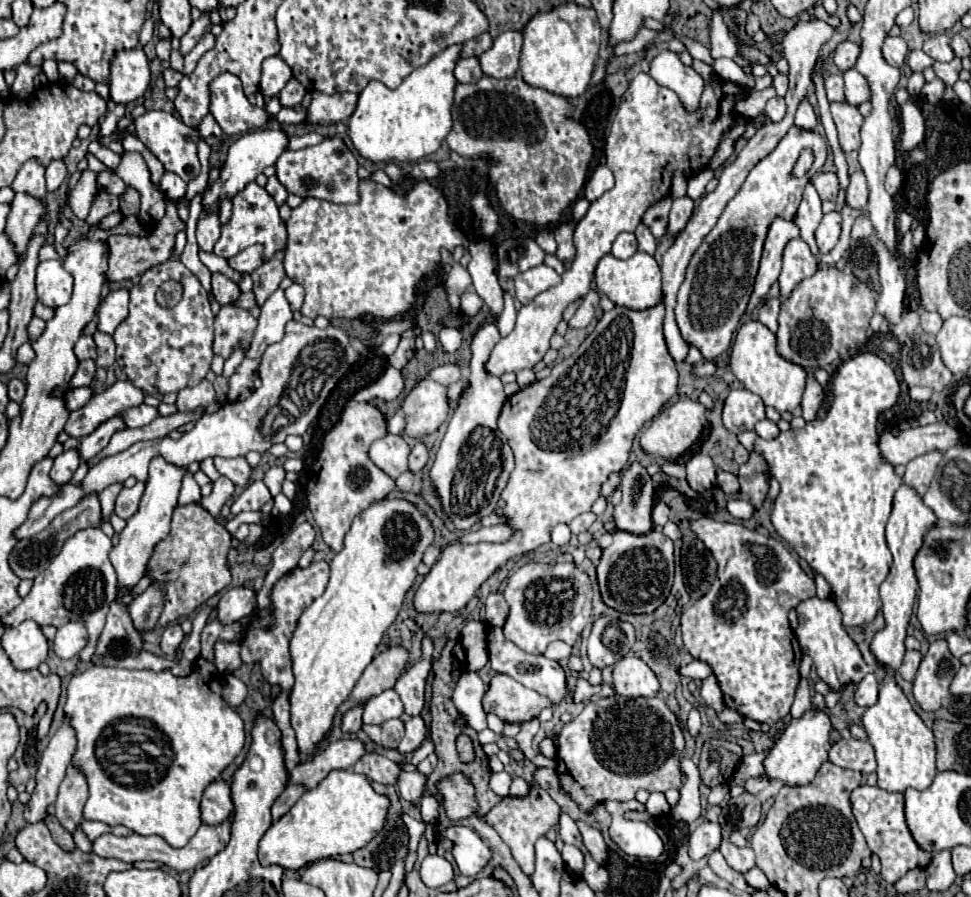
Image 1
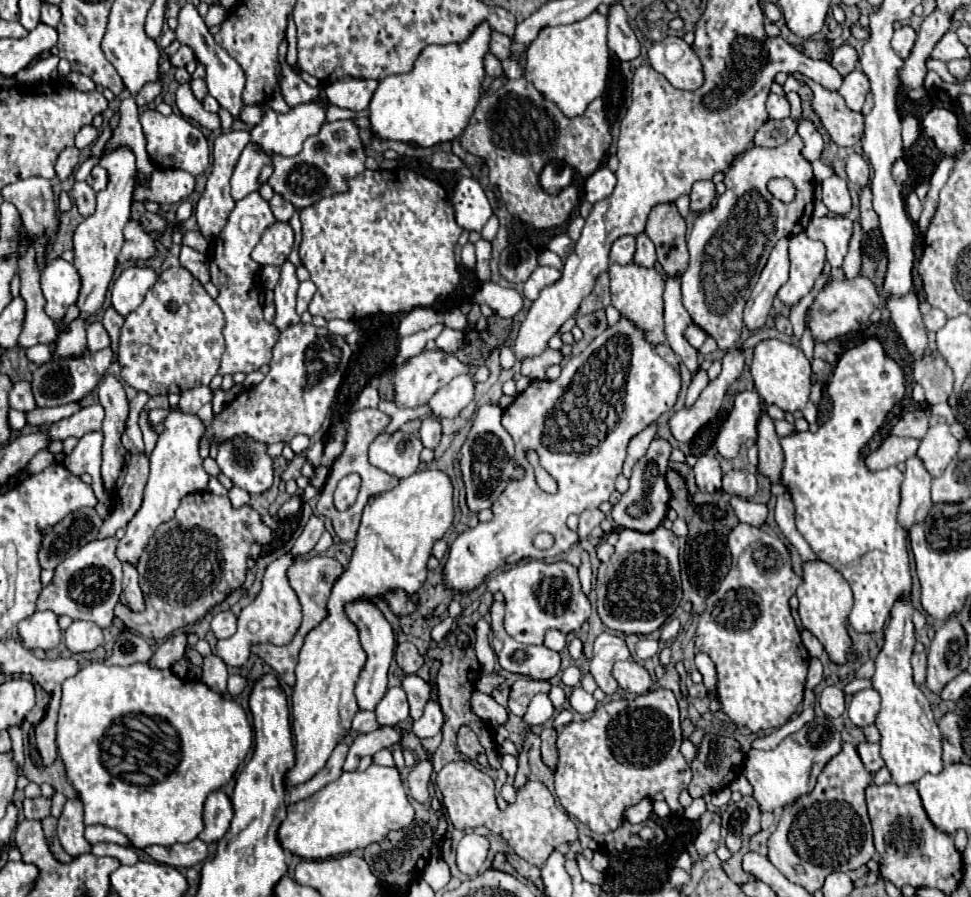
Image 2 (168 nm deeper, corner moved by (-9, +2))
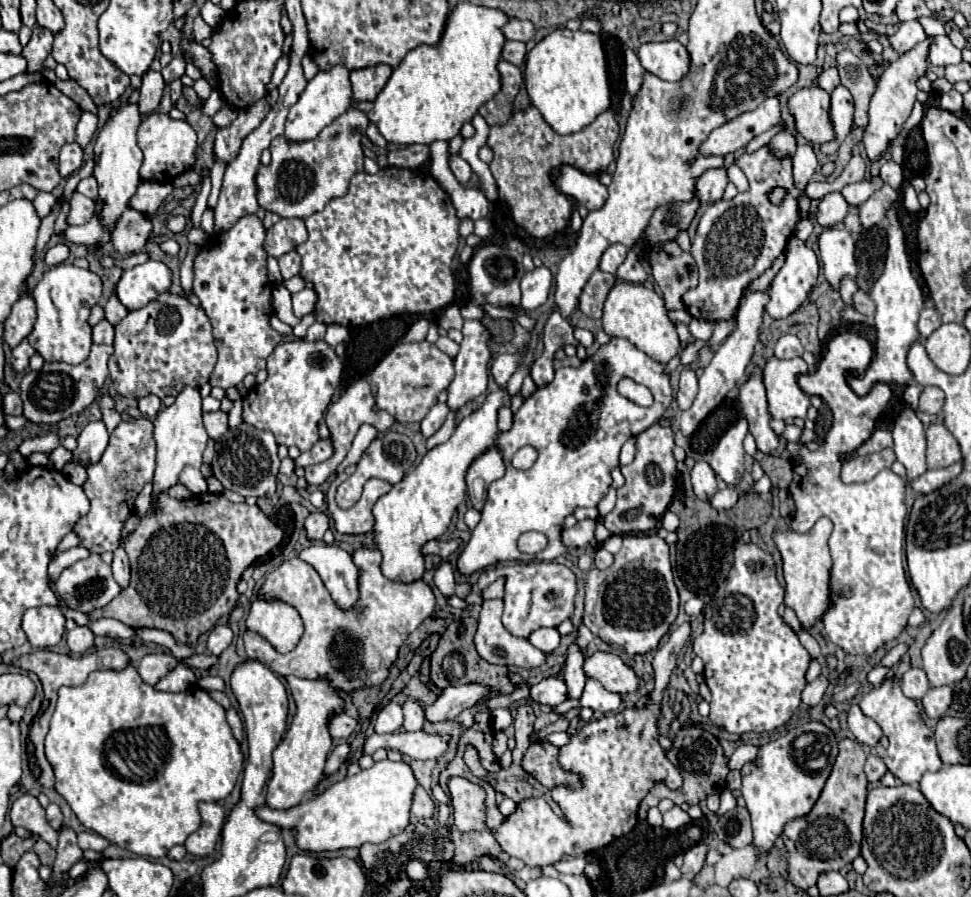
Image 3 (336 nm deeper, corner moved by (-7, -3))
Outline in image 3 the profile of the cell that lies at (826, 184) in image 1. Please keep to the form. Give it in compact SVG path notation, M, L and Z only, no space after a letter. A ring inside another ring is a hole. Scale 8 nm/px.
M831 192L819 204L817 222L823 228L833 228L843 222L843 218L847 216L847 210L849 210L849 204L845 202L845 198L839 192Z

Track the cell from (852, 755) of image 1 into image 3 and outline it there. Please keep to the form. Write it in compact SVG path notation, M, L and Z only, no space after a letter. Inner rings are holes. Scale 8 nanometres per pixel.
M871 754L871 756L867 758L867 764L865 764L865 774L867 774L867 780L869 780L869 782L879 782L879 780L883 778L883 774L885 774L885 772L887 772L885 762L883 762L879 756Z

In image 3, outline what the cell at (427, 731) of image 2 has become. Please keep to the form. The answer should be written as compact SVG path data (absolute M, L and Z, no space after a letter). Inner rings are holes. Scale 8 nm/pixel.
M469 682L469 684L459 684L459 686L447 686L443 694L437 698L435 704L427 706L427 720L431 722L441 722L441 720L453 720L457 718L463 710L473 708L479 700L489 696L489 688L485 684Z

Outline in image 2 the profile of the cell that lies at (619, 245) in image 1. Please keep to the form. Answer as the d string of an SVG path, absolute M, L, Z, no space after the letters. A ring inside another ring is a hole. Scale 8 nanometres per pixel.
M625 235L625 237L619 237L613 247L611 247L611 255L609 259L613 263L631 263L635 257L635 237L633 235Z

